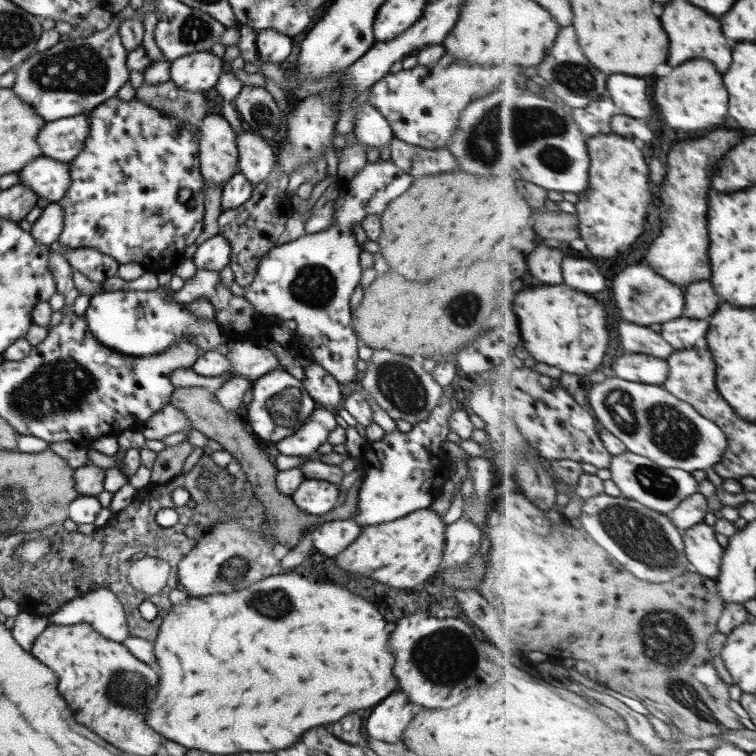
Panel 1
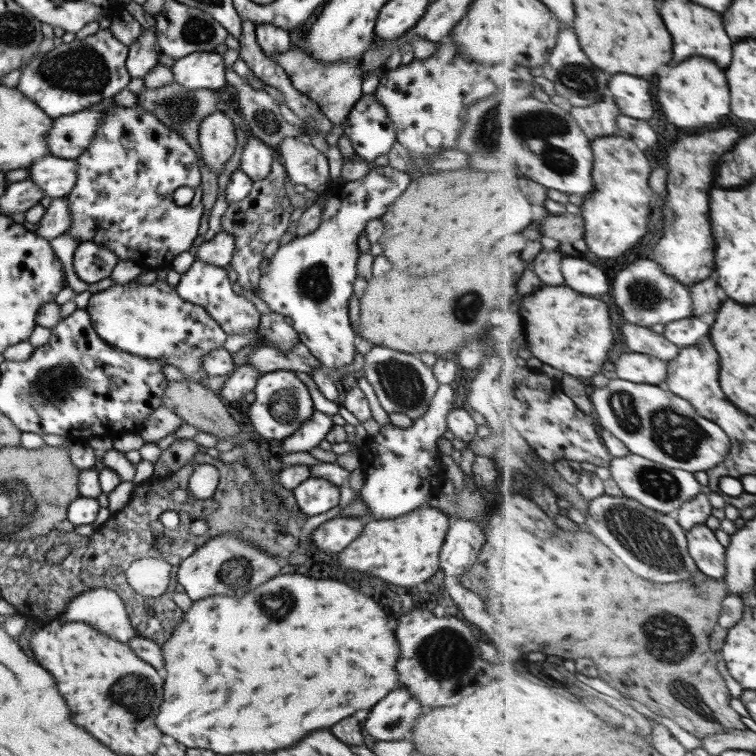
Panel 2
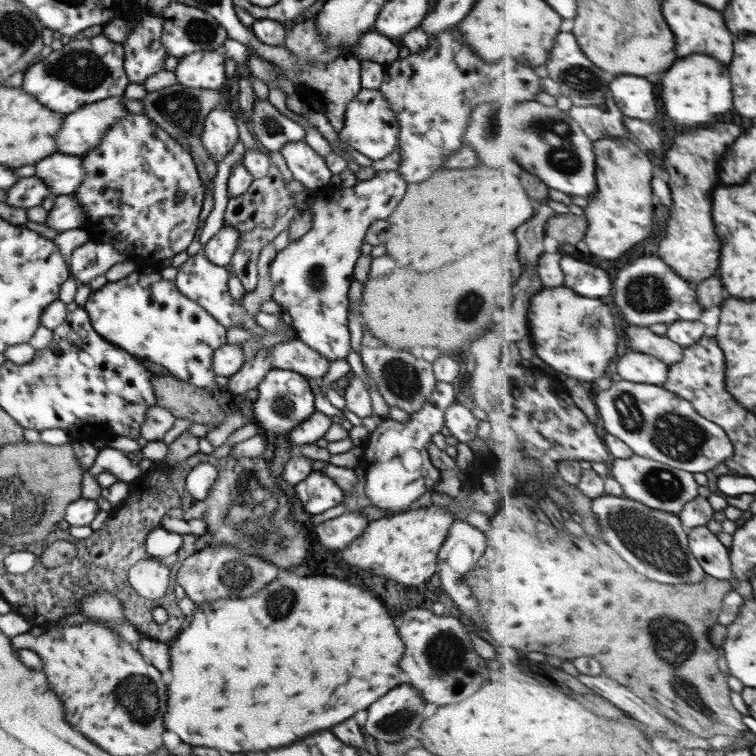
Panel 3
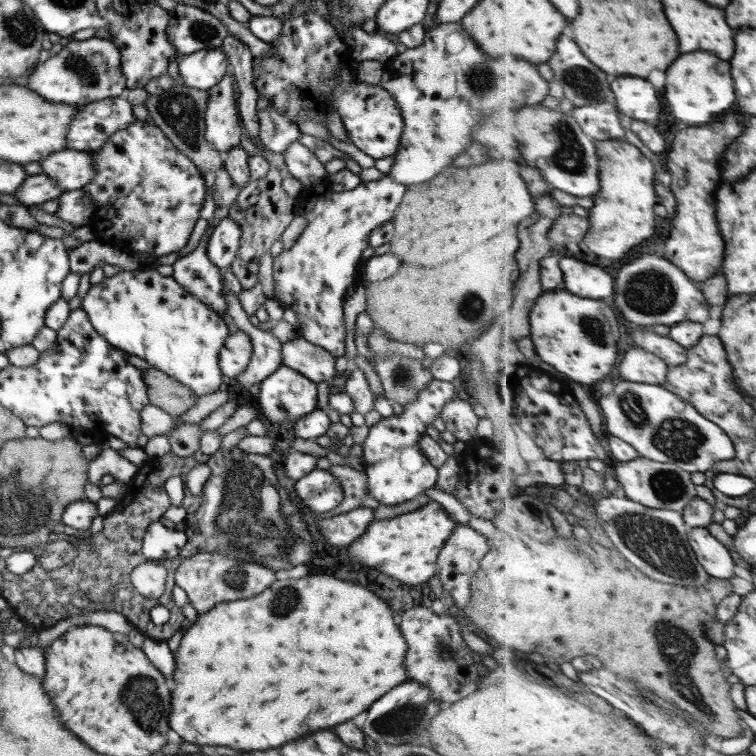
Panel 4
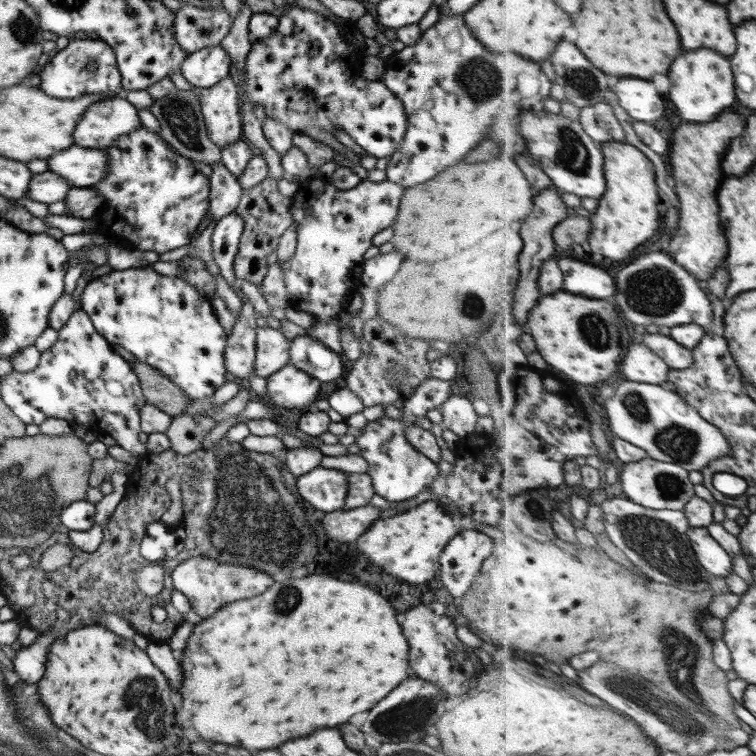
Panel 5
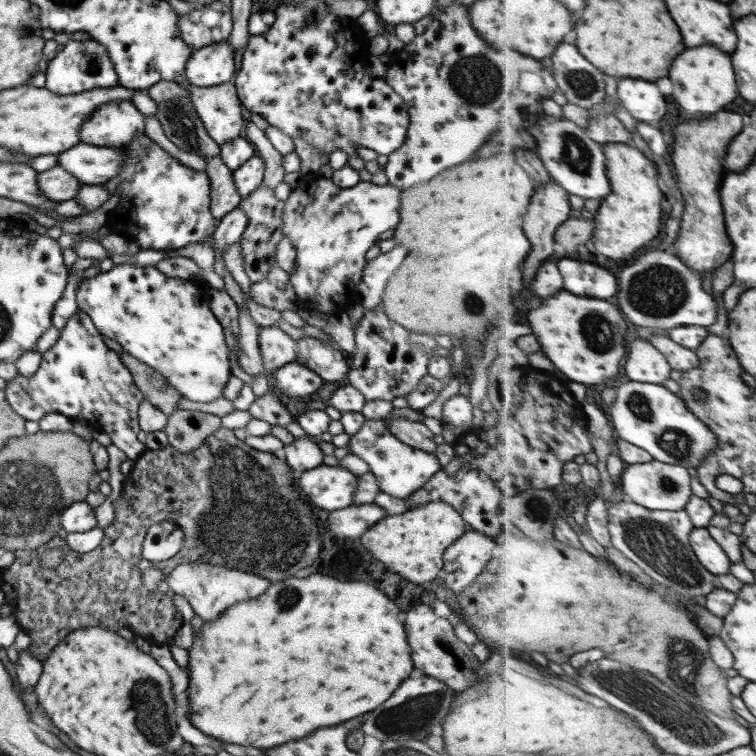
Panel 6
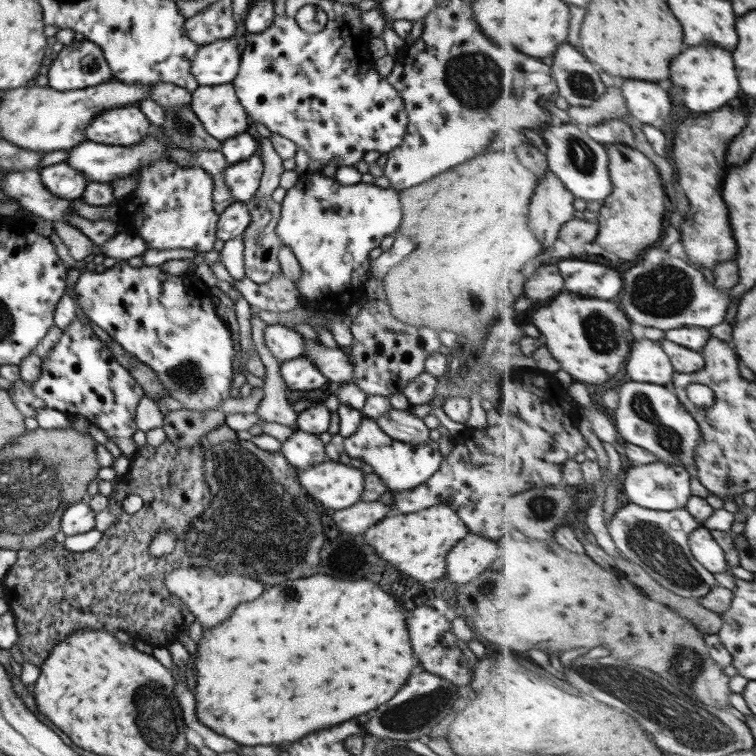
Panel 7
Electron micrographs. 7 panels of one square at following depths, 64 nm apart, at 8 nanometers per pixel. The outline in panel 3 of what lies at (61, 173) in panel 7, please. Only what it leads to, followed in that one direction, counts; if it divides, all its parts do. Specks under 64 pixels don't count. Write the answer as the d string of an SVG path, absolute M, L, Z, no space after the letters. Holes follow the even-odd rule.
M20 178L6 191L5 205L12 208L29 209L41 205L43 199L50 197L48 189L37 178Z

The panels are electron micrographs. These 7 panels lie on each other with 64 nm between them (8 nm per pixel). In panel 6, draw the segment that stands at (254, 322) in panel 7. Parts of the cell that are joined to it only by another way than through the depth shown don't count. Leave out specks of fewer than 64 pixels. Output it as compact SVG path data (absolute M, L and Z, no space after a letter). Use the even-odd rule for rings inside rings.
M275 370L264 373L265 379L267 379L267 392L259 397L255 397L246 411L253 418L257 418L257 420L264 420L271 425L283 427L291 420L294 420L294 418L285 408L285 405L281 403L281 394L275 390L273 372Z

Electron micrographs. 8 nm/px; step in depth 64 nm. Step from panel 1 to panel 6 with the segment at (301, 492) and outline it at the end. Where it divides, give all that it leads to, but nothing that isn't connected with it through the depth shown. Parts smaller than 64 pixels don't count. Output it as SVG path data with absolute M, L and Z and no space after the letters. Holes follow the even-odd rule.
M322 463L296 475L296 484L314 507L329 512L351 505L357 476L340 466Z

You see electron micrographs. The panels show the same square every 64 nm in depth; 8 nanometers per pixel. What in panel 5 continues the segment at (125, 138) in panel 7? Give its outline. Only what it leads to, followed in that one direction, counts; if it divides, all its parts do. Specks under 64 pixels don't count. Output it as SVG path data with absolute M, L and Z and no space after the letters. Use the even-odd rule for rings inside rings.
M121 95L108 97L91 103L81 114L75 129L73 129L73 145L105 149L113 144L117 137L125 136L137 127L141 127L141 122L139 122L136 108Z

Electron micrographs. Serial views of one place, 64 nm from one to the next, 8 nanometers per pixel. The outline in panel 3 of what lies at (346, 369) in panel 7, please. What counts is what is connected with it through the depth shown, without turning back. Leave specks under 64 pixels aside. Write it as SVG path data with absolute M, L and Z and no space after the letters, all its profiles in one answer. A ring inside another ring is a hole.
M297 338L274 344L272 347L269 347L267 356L269 356L269 360L271 360L269 368L292 370L301 376L312 378L317 382L326 374L329 365L329 362L327 362L321 354L317 354L317 352L314 352L312 348L309 348L307 344L303 344L303 342Z

